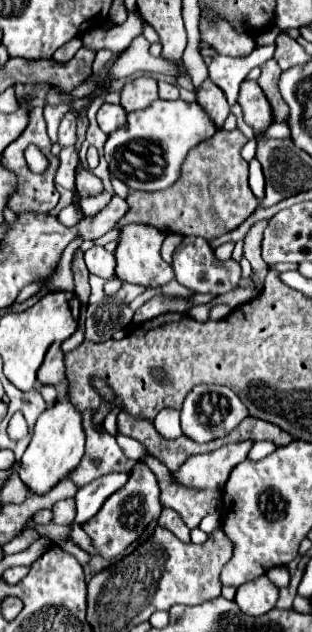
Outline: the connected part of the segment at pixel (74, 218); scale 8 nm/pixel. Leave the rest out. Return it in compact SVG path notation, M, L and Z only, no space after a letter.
M69 204L67 208L63 208L63 210L59 212L57 218L59 218L59 222L65 224L65 226L75 226L75 224L79 224L79 222L85 218L85 214L83 214L83 210L77 208L75 204Z

